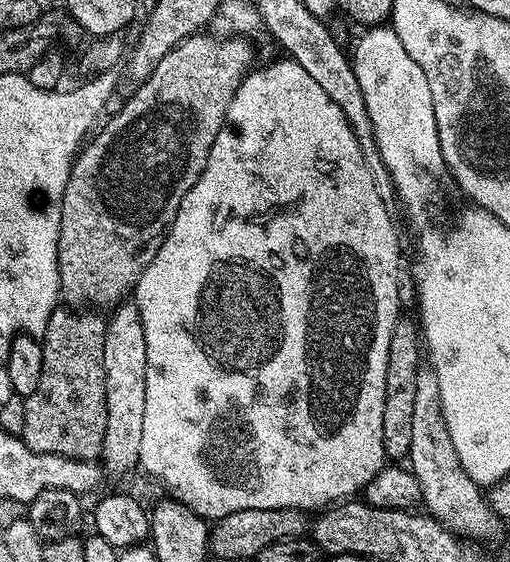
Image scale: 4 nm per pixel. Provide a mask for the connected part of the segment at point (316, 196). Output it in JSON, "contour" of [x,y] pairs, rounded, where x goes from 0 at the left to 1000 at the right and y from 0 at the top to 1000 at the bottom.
{"contour":[[[580,109],[537,110],[516,125],[492,123],[475,141],[471,157],[463,157],[463,171],[455,171],[455,185],[443,194],[443,219],[431,228],[416,263],[408,270],[408,285],[400,292],[400,306],[388,315],[388,324],[369,335],[361,356],[353,356],[353,370],[345,377],[345,391],[337,391],[333,411],[314,434],[306,456],[298,456],[298,470],[282,477],[271,495],[271,505],[259,518],[261,536],[271,541],[275,569],[282,577],[282,612],[290,612],[290,657],[286,657],[286,703],[282,705],[282,776],[275,776],[275,811],[271,829],[286,835],[302,851],[312,851],[339,884],[376,904],[390,918],[406,925],[425,925],[455,911],[478,911],[478,904],[580,904],[602,911],[624,911],[649,897],[661,897],[684,888],[700,875],[716,874],[737,840],[745,840],[759,820],[749,788],[753,762],[753,669],[761,662],[761,605],[769,605],[769,584],[784,569],[780,559],[780,472],[788,466],[788,445],[780,440],[780,416],[757,381],[741,374],[718,374],[718,324],[702,317],[706,299],[706,272],[702,249],[682,214],[667,206],[667,198],[643,165],[627,157],[627,149],[604,135]]]}

